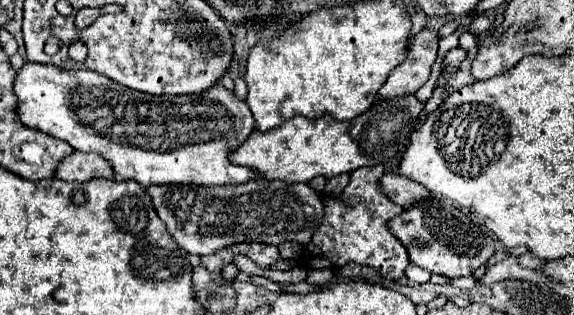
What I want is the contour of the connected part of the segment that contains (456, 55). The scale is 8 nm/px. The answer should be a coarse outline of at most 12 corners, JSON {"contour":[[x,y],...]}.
{"contour":[[452,48],[442,62],[446,66],[460,66],[466,50]]}

